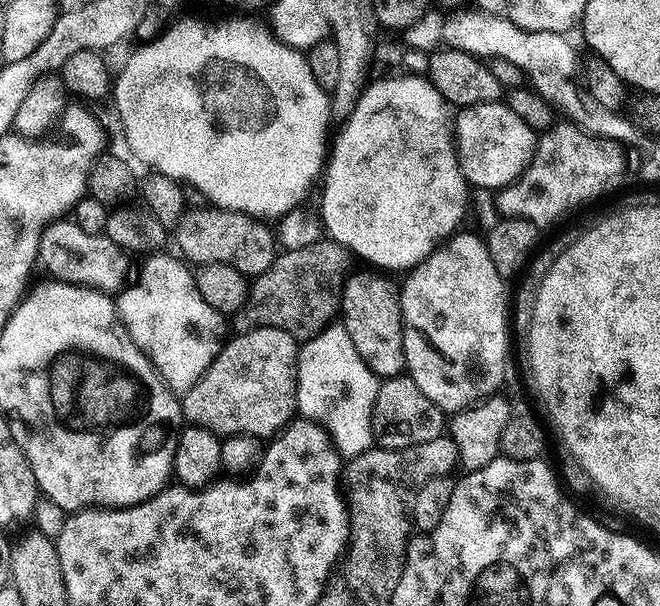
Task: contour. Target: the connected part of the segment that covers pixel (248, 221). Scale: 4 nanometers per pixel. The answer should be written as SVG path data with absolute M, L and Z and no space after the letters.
M215 206L193 208L185 213L183 222L176 229L174 244L176 240L177 246L180 247L178 249L179 255L193 265L222 262L234 266L234 270L238 270L246 277L255 278L268 271L268 267L274 263L278 255L277 237L274 235L273 229L271 232L268 228L271 227L265 221L255 216L247 216L245 212L231 212L228 208L217 208Z

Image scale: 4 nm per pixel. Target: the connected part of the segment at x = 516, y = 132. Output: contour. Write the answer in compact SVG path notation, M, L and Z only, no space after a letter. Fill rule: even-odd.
M504 102L461 107L454 116L456 157L465 180L473 189L499 190L515 184L536 153L537 139L537 133Z

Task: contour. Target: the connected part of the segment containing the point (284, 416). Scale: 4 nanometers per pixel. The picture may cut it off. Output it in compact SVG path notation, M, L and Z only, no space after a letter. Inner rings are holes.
M252 328L232 337L210 362L206 374L182 396L182 416L189 425L210 430L218 437L259 436L271 438L293 419L296 412L296 358L298 342L286 330Z

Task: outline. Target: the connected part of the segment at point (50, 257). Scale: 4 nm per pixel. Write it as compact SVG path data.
M71 218L53 220L45 225L38 242L36 255L39 267L45 268L53 280L67 284L80 284L83 288L96 288L99 292L116 294L125 287L128 260L124 249L110 242L110 238L99 232L87 232Z

